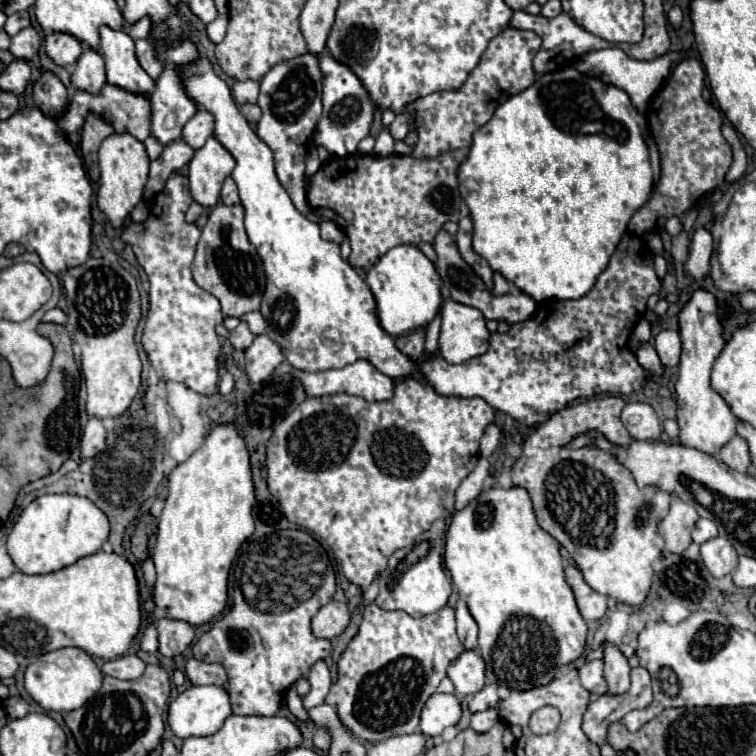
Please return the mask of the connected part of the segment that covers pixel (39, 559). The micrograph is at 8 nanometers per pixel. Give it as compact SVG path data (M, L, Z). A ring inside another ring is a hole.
M45 494L35 498L15 522L7 538L7 552L19 572L49 574L99 552L107 536L107 516L91 500L73 494Z

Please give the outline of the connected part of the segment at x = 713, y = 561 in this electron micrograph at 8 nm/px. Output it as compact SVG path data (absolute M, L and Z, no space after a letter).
M717 536L701 544L701 558L715 578L723 578L735 570L739 556L729 540Z

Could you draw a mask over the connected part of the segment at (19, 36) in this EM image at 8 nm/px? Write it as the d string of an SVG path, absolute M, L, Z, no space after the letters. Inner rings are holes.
M33 26L29 28L23 28L21 32L17 32L13 38L11 38L11 48L9 52L17 58L17 60L31 60L37 50L41 46L41 38L37 34L37 30Z

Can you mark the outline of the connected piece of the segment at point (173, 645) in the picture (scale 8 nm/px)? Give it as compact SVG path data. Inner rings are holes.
M161 618L157 620L157 634L159 634L159 652L167 658L173 658L187 650L187 646L195 638L195 628L187 622Z

